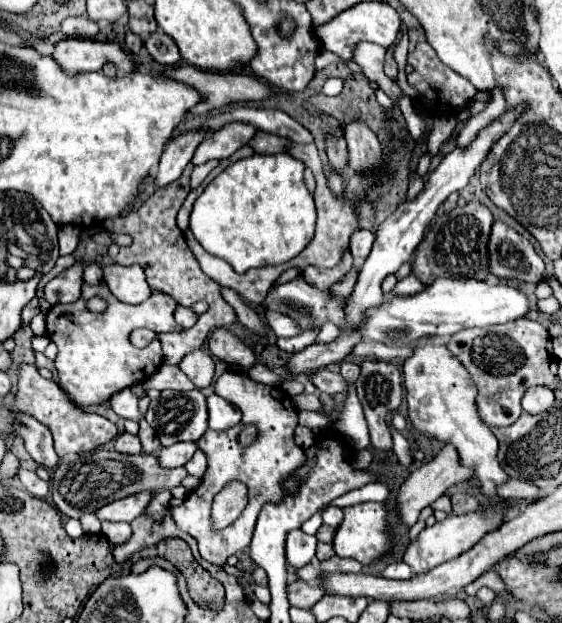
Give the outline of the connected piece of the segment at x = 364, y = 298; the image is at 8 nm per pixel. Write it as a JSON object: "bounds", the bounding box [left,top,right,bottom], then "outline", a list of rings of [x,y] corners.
{"bounds":[350,106,522,318],"outline":[[[518,106],[518,110],[512,110],[512,112],[506,112],[502,114],[500,120],[494,120],[488,128],[480,130],[478,138],[466,148],[466,150],[452,150],[450,154],[446,154],[442,158],[442,162],[436,166],[436,170],[430,174],[428,182],[424,184],[424,190],[412,200],[412,202],[404,202],[396,208],[396,212],[392,216],[388,216],[376,230],[376,240],[374,240],[374,246],[372,246],[372,252],[368,254],[362,270],[360,270],[360,276],[358,276],[358,282],[354,286],[354,292],[350,294],[350,318],[358,318],[358,310],[366,310],[366,306],[378,306],[378,302],[382,302],[382,280],[388,276],[388,274],[394,274],[404,262],[412,260],[414,256],[414,250],[418,248],[418,244],[422,242],[424,238],[424,232],[426,228],[430,226],[430,222],[434,220],[436,216],[436,210],[438,206],[452,194],[452,192],[458,192],[462,190],[468,180],[472,178],[474,170],[482,164],[482,158],[486,158],[490,146],[512,126],[514,118],[518,118],[518,112],[522,110],[522,106]]]}

